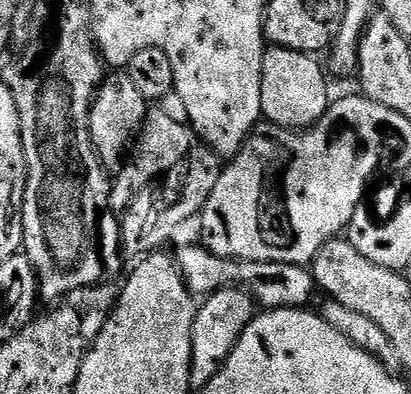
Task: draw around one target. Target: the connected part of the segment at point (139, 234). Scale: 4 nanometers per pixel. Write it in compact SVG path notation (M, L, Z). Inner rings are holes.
M204 143L194 144L191 150L191 156L188 158L185 169L185 182L181 185L181 194L177 201L173 201L154 221L149 221L141 229L141 204L140 200L130 203L120 218L121 232L123 237L123 249L126 254L141 253L137 255L148 255L154 251L160 250L161 245L180 225L185 225L189 220L196 218L204 209L211 191L215 191L215 183L219 183L219 175L223 168L223 158L215 150L210 149Z

